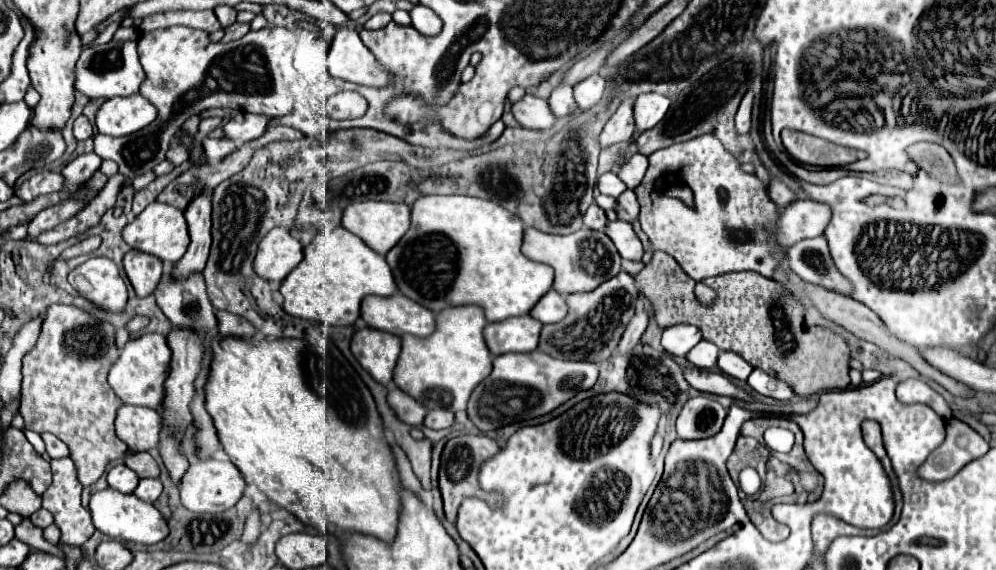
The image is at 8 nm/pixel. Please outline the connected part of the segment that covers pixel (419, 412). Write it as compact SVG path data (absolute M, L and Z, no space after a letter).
M392 388L390 394L388 394L388 404L392 406L392 410L396 412L396 416L410 424L410 426L422 426L424 424L424 418L428 414L428 410L416 402L412 396L404 394L400 388Z

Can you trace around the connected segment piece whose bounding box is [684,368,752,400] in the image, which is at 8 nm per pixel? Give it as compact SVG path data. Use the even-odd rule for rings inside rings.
M684 368L684 378L690 382L692 388L708 394L720 394L720 396L732 396L740 400L752 400L744 390L734 386L724 374L712 372L712 370L700 370L700 368Z

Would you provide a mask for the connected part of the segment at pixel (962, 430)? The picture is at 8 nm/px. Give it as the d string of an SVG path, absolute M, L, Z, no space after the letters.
M952 418L946 426L946 440L918 468L918 478L928 482L948 480L974 458L980 458L980 434Z

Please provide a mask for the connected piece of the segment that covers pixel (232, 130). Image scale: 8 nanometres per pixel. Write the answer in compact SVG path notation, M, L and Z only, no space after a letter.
M238 112L234 118L230 118L230 120L222 126L224 138L234 140L236 144L250 142L250 140L258 138L260 134L264 134L268 120L270 120L268 116L250 114L250 112Z

